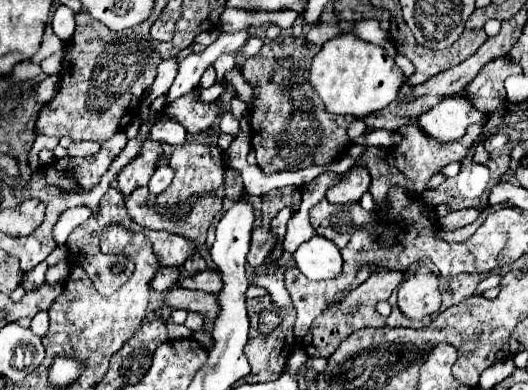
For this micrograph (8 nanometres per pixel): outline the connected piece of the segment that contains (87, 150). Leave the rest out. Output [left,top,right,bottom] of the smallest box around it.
[68,140,100,158]

